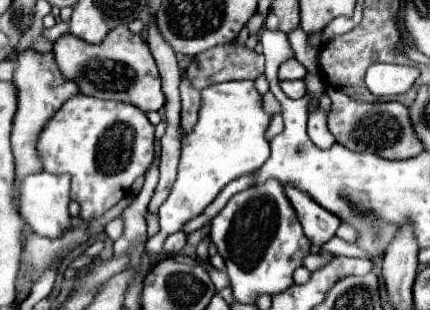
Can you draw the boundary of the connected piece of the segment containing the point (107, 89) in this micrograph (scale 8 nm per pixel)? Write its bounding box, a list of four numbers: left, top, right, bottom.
[52,26,164,112]

